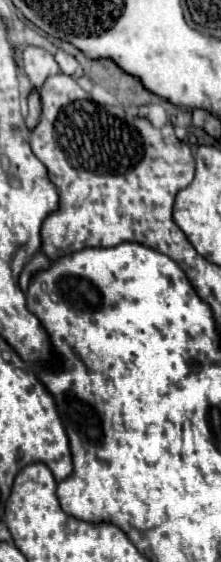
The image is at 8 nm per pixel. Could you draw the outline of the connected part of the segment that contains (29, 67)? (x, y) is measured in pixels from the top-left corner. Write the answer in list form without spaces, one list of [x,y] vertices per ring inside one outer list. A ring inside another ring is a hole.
[[[26,46],[24,48],[24,72],[30,78],[30,82],[40,88],[48,76],[54,76],[60,72],[56,60],[52,54],[38,46]]]

